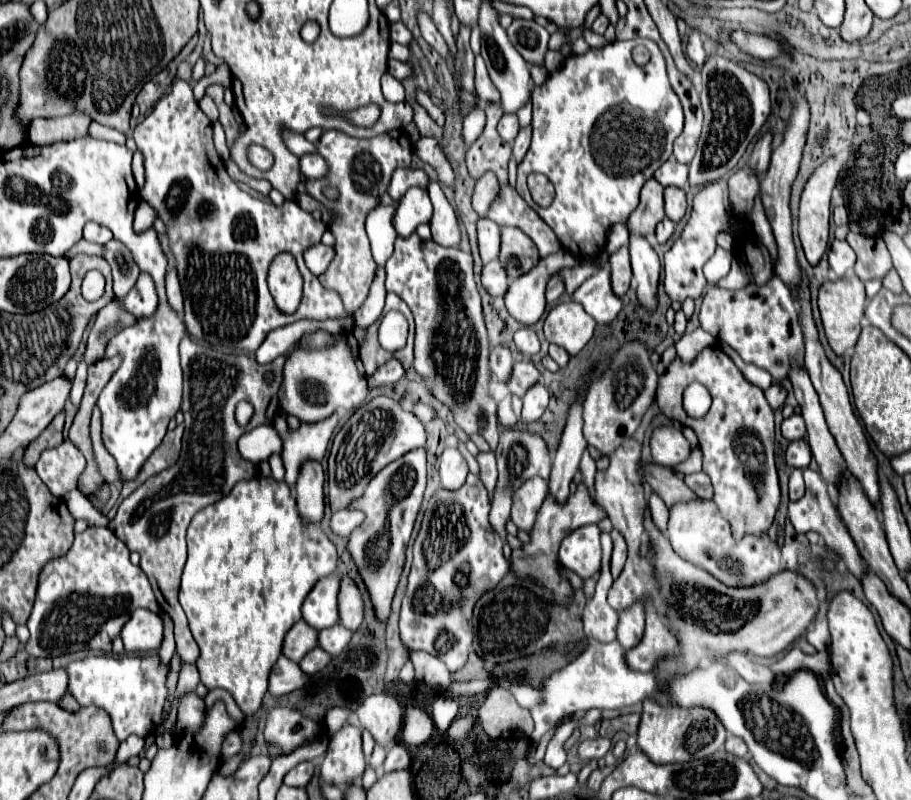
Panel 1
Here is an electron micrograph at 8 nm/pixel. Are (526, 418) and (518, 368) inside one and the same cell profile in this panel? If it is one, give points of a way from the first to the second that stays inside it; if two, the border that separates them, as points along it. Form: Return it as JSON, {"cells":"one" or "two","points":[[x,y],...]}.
{"cells":"two","points":[[522,398],[525,396],[525,393],[529,392],[529,389],[532,389],[535,385],[537,385],[537,383],[542,382]]}

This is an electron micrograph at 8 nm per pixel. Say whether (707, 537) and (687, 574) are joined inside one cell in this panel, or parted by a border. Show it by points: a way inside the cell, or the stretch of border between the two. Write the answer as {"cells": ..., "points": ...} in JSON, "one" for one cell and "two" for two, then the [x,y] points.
{"cells":"two","points":[[666,534],[675,553],[679,557],[701,569],[705,569],[705,571],[708,571],[713,577],[725,583],[725,585],[743,586]]}

